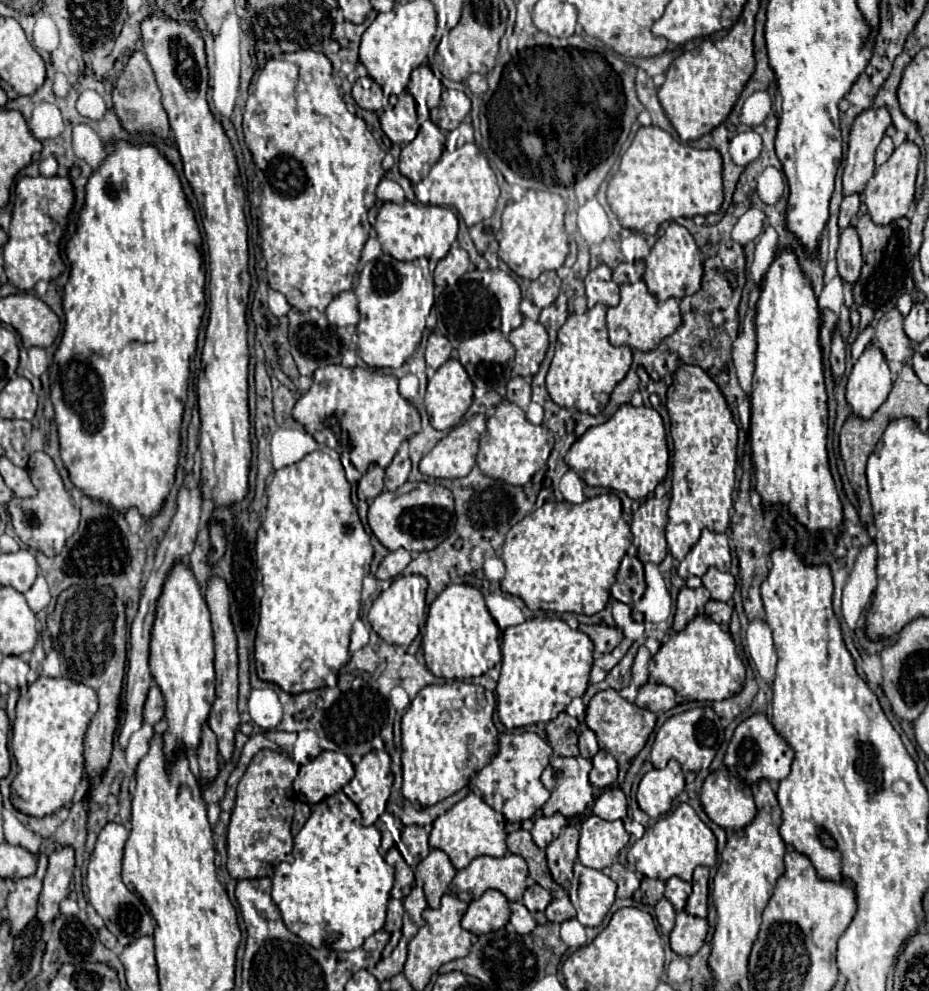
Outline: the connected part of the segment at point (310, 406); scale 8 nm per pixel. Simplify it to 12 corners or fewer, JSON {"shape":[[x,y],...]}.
{"shape":[[324,366],[294,420],[328,444],[336,416],[360,474],[420,430],[398,378]]}

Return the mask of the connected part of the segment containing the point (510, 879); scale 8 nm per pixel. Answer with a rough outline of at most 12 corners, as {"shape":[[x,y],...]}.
{"shape":[[512,852],[478,856],[458,870],[448,894],[472,902],[500,890],[526,890],[526,862]]}

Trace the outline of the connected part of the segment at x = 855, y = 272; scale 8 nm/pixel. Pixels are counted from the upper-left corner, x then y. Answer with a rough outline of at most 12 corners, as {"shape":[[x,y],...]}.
{"shape":[[854,226],[840,234],[836,252],[838,276],[854,284],[860,276],[862,254]]}

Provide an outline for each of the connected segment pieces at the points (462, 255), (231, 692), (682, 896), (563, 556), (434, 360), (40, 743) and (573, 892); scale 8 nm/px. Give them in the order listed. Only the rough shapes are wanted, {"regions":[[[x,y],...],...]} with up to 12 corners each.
{"regions":[[[454,242],[436,264],[434,282],[456,286],[470,270],[468,252]],[[228,586],[206,588],[214,630],[216,702],[208,726],[222,760],[234,752],[238,654]],[[678,876],[666,880],[664,896],[676,912],[684,908],[692,886]],[[614,494],[510,528],[502,592],[604,610],[630,526]],[[430,334],[426,364],[434,370],[450,358],[452,344]],[[38,678],[9,690],[12,806],[72,802],[96,692]],[[574,864],[568,895],[582,926],[598,926],[616,884],[602,870]]]}

